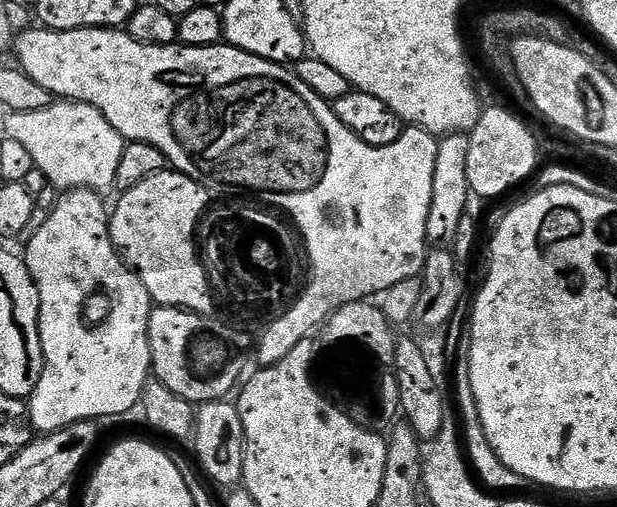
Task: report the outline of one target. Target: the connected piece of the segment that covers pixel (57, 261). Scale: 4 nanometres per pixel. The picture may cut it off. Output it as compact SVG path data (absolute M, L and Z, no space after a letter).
M76 188L67 191L58 200L58 205L49 209L50 217L41 227L40 234L32 239L30 245L24 248L26 268L32 274L34 285L40 298L40 310L38 311L38 333L42 343L42 377L36 386L36 390L30 397L30 426L35 433L45 434L58 432L70 424L79 424L81 420L91 422L101 421L101 416L122 416L139 407L142 391L147 380L151 379L150 366L150 339L148 338L148 318L152 311L152 301L144 282L140 282L138 273L122 259L117 248L114 247L110 237L110 216L108 208L102 205L103 197L99 193L92 192L88 188Z

